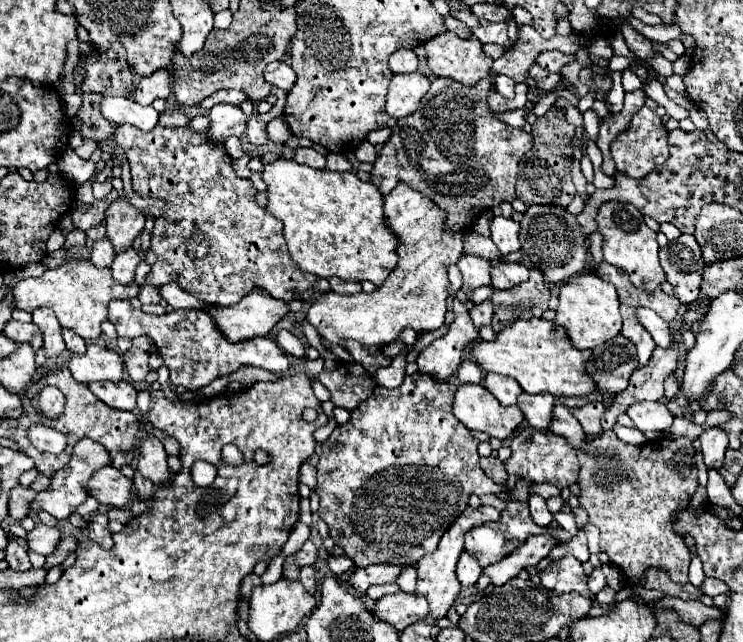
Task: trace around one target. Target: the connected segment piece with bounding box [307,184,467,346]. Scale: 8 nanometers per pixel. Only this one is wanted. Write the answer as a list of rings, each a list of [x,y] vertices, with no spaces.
[[[397,184],[385,196],[385,220],[401,240],[397,248],[399,262],[385,284],[371,294],[361,292],[341,296],[325,292],[307,312],[307,320],[325,340],[333,344],[339,344],[339,340],[357,340],[367,346],[385,346],[397,340],[403,328],[431,332],[443,326],[445,304],[451,296],[447,268],[463,256],[467,230],[441,230],[441,226],[445,226],[445,212],[433,200],[405,184]]]

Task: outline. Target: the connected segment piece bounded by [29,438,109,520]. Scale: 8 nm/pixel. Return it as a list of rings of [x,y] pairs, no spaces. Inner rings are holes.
[[[83,438],[83,440],[77,442],[77,446],[73,448],[73,456],[71,456],[71,462],[69,462],[69,470],[65,468],[65,470],[59,470],[59,472],[55,472],[55,474],[51,476],[51,482],[53,482],[51,488],[39,492],[39,494],[35,496],[35,500],[29,502],[29,512],[35,512],[35,514],[37,514],[39,510],[45,510],[45,512],[49,512],[53,518],[57,518],[57,520],[69,518],[69,516],[73,514],[73,510],[75,510],[81,502],[85,502],[85,500],[89,498],[89,494],[85,492],[85,482],[91,478],[93,470],[103,468],[103,466],[107,466],[107,464],[109,464],[109,454],[107,454],[107,450],[105,450],[101,444],[97,444],[97,442],[89,440],[89,438]]]

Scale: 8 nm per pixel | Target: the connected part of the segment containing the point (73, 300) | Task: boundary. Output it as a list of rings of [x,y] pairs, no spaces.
[[[83,260],[83,262],[69,262],[53,270],[47,270],[39,278],[25,278],[11,288],[11,294],[13,294],[13,302],[11,302],[13,308],[25,310],[25,312],[33,312],[43,306],[51,308],[57,314],[61,328],[69,328],[77,332],[83,340],[95,342],[101,334],[101,322],[107,320],[109,300],[115,300],[115,298],[131,300],[139,294],[139,286],[119,284],[117,280],[113,280],[109,268],[99,270],[89,260]]]

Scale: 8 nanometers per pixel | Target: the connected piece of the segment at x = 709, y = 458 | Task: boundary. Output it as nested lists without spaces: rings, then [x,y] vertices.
[[[709,428],[701,436],[701,454],[707,468],[721,468],[725,450],[727,450],[727,436],[721,428]]]

